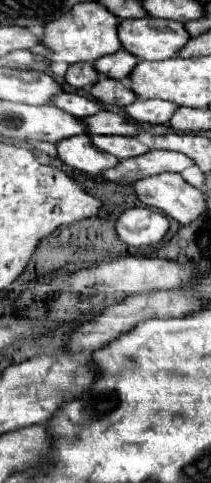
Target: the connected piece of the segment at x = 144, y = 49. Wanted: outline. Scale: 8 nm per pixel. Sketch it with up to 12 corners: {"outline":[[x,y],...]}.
{"outline":[[121,20],[119,40],[139,60],[167,60],[189,42],[181,22]]}

